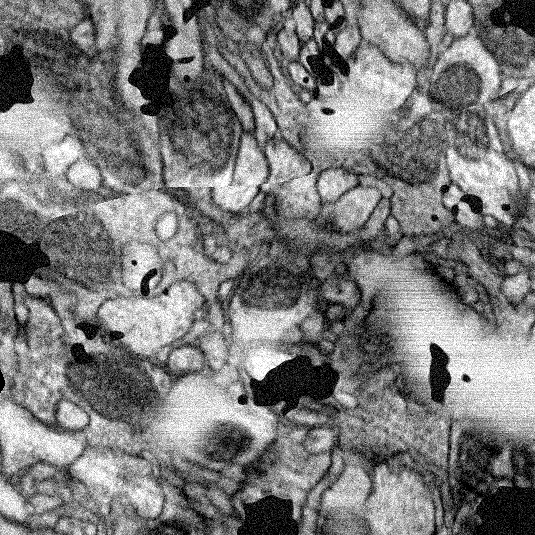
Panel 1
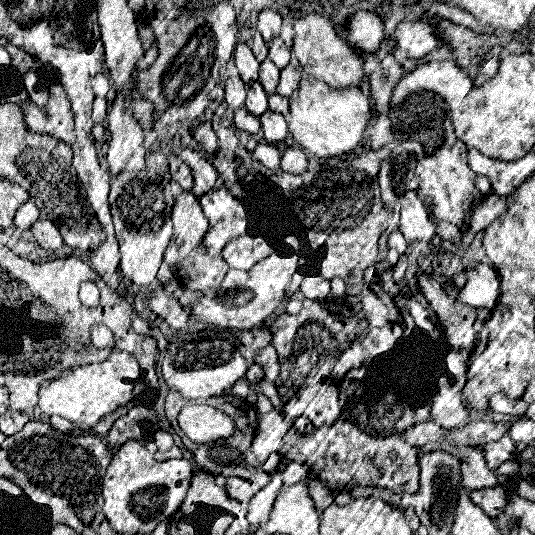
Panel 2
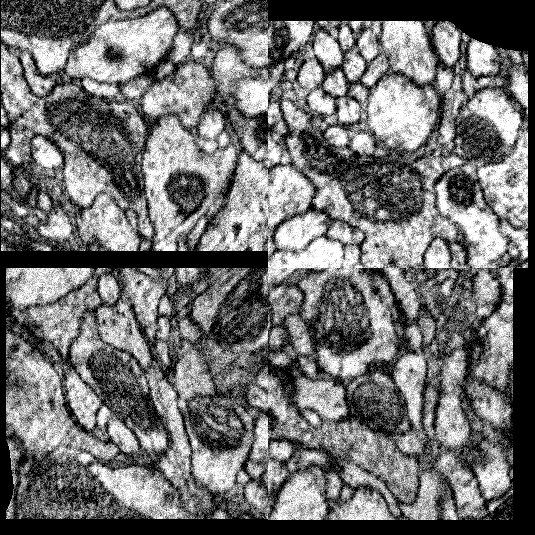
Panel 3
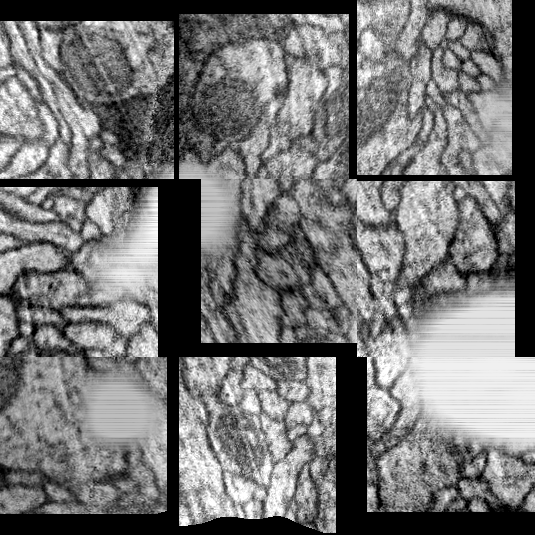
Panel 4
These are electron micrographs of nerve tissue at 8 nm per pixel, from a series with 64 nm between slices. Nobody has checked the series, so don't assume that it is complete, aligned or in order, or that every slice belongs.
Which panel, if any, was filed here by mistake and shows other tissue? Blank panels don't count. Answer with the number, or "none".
4

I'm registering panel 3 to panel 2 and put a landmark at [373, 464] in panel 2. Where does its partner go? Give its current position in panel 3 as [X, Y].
[376, 461]

